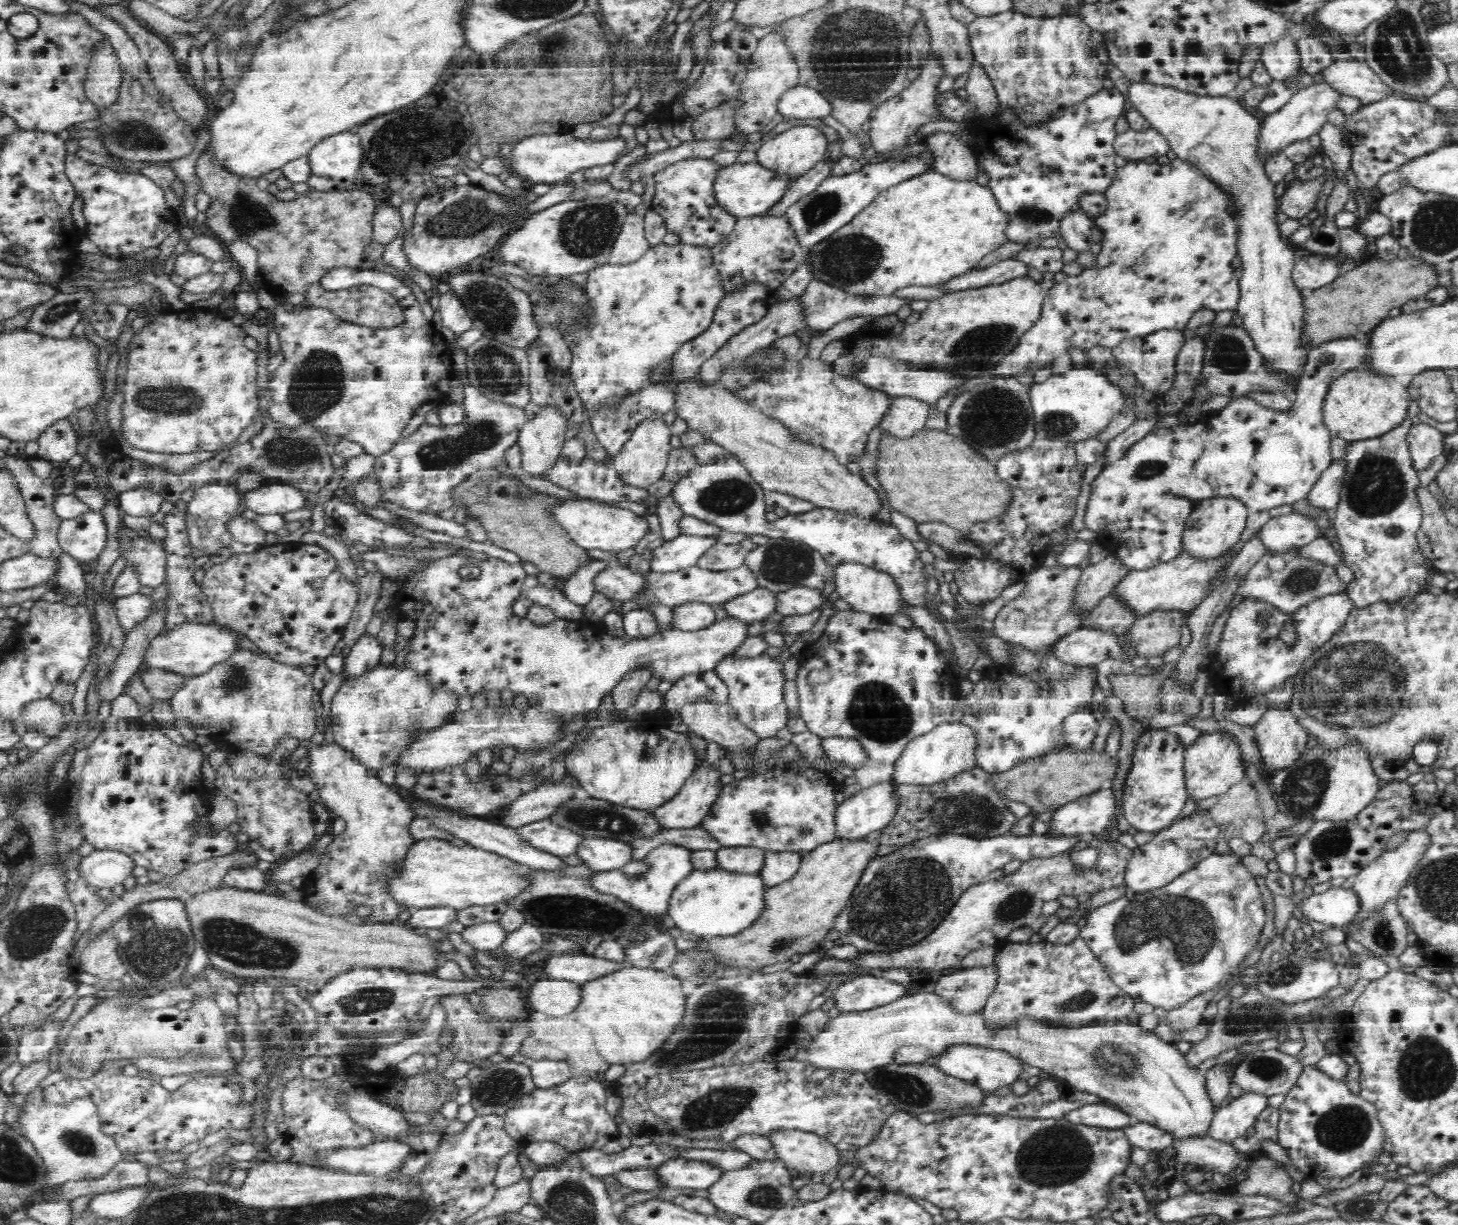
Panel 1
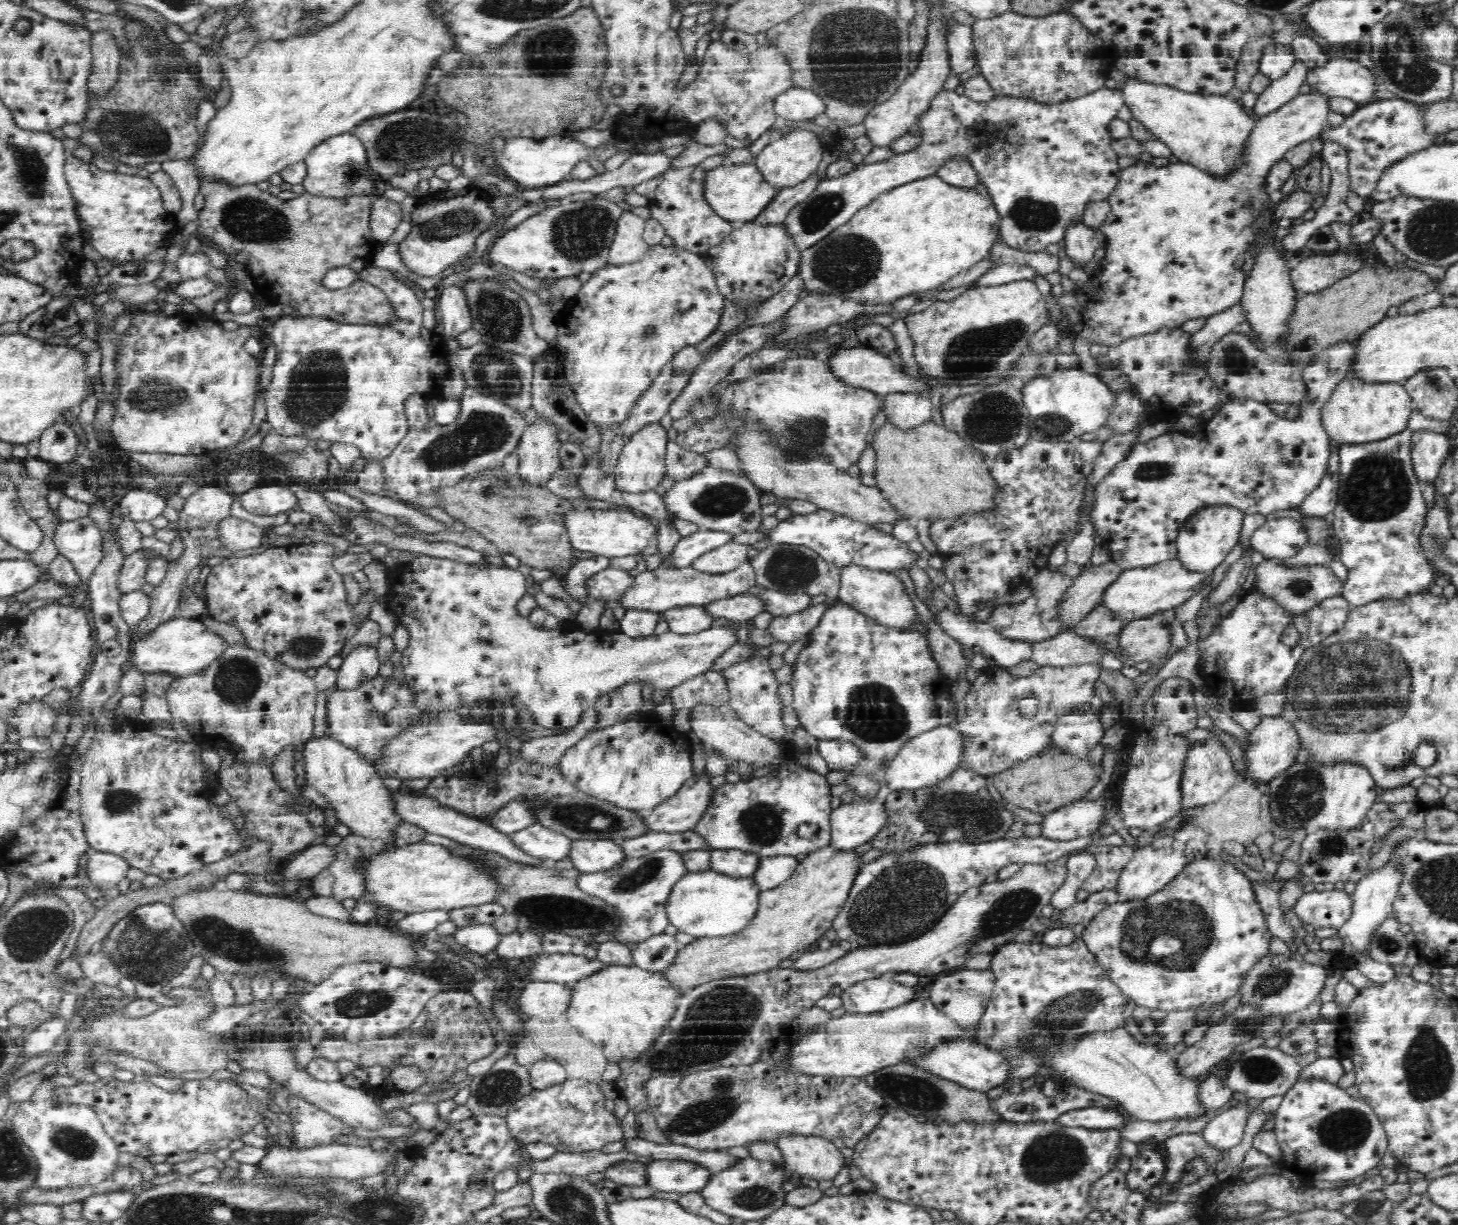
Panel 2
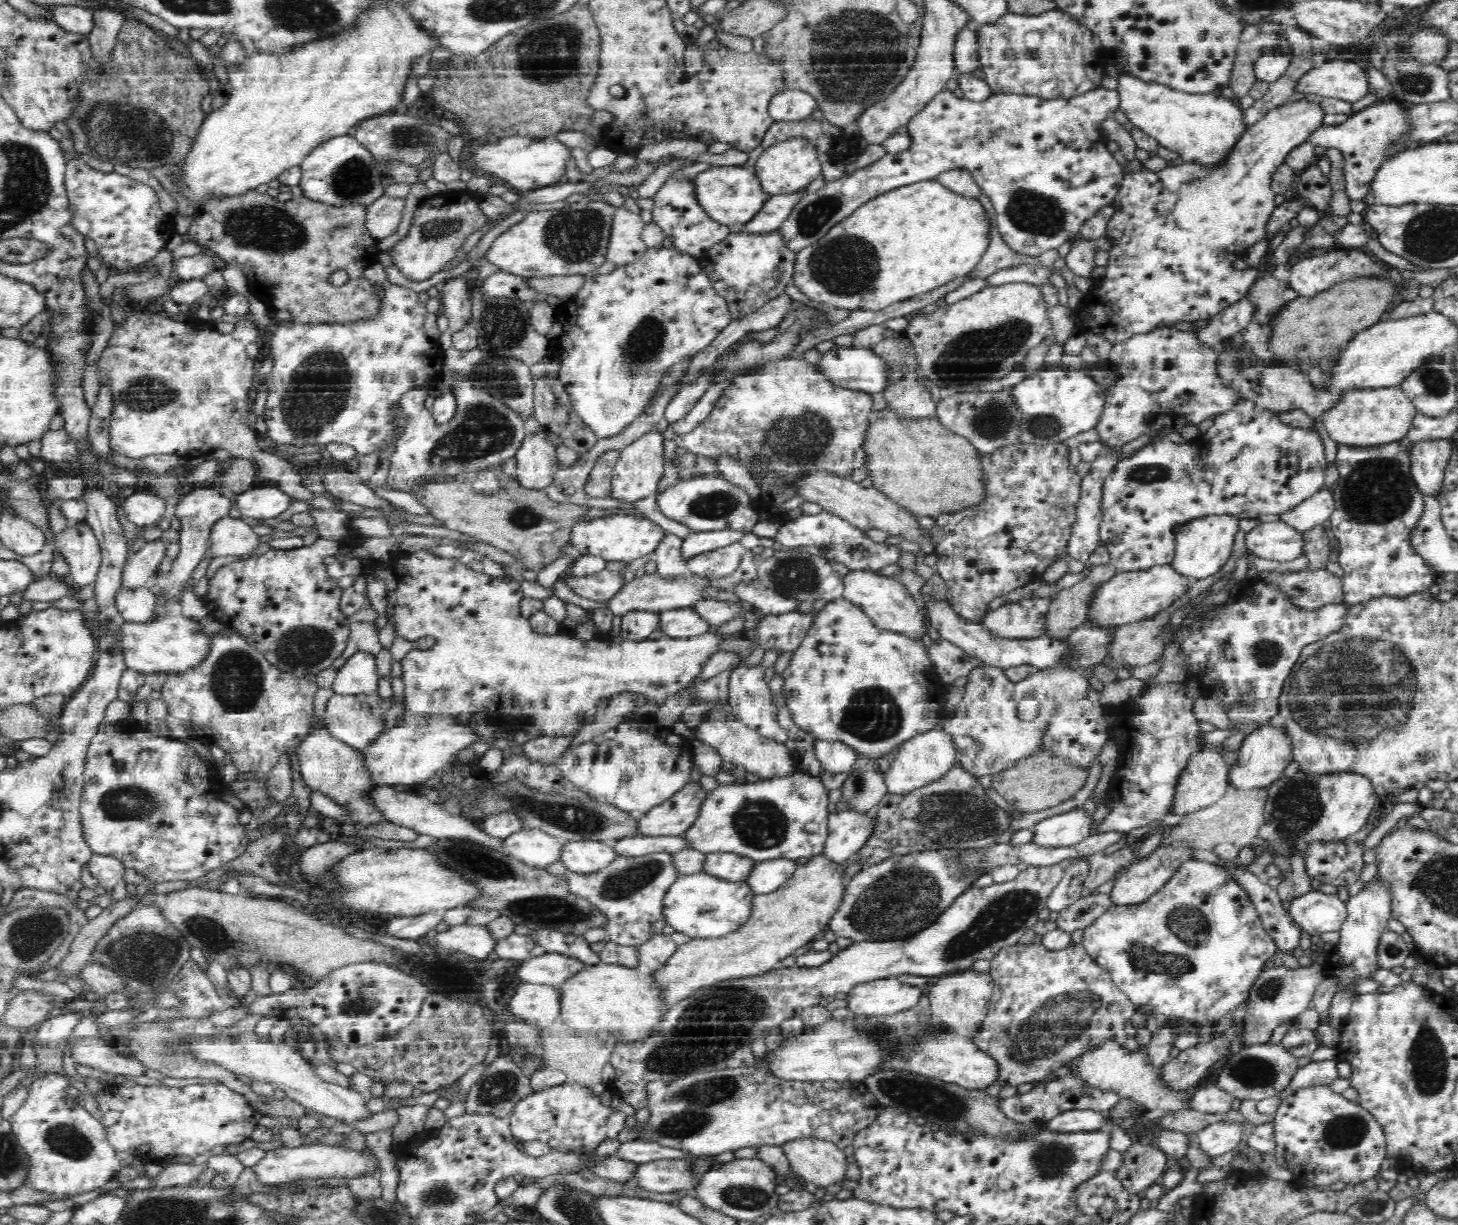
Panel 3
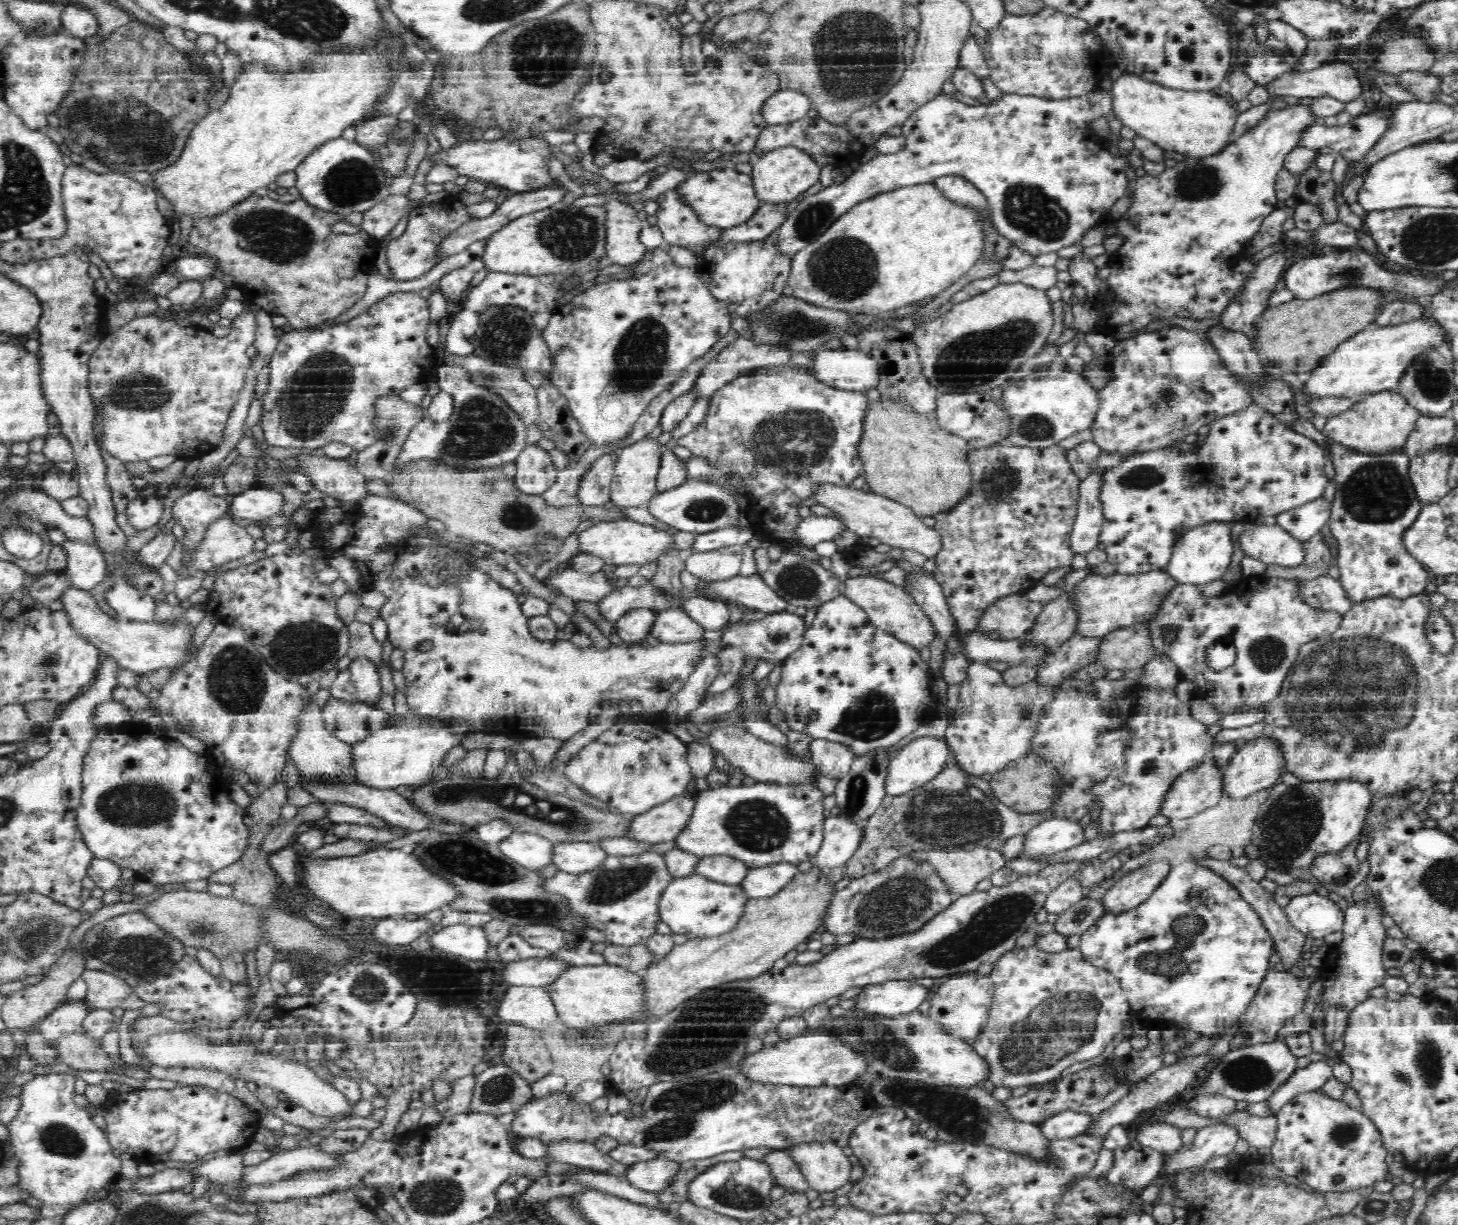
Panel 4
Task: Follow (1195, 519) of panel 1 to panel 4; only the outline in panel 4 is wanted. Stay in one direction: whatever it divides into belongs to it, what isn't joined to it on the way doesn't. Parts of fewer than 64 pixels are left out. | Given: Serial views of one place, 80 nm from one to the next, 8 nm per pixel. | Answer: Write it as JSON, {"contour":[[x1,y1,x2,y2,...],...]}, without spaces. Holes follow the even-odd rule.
{"contour":[[1210,520,1204,524,1191,525,1190,528,1184,529,1184,532,1177,539,1172,558,1166,566,1170,576,1182,584,1195,584,1199,587,1203,583,1220,579,1230,564,1232,546,1234,546,1232,544,1232,526,1234,523,1232,520]]}

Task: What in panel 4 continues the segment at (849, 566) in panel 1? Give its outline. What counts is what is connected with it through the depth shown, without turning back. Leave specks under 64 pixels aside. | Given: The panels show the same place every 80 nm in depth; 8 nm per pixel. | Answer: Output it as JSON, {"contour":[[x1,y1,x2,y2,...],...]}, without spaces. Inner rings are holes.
{"contour":[[871,574,852,576,847,578,844,584,843,595,863,608,875,627,894,633,894,636,901,637,902,640,917,645,920,649,927,646,936,635,935,629,932,628,932,623,922,610,921,605,917,603,905,587,874,577]]}

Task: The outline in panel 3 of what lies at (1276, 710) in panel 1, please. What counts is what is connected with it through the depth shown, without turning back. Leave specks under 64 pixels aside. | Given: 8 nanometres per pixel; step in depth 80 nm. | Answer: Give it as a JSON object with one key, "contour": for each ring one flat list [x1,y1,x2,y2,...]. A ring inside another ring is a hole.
{"contour":[[1269,721,1259,725,1256,731,1248,735,1239,750,1239,759,1232,769,1230,779,1231,785,1240,789,1268,788,1270,784,1278,781,1287,766,1295,761,1294,737,1286,733,1284,726]]}

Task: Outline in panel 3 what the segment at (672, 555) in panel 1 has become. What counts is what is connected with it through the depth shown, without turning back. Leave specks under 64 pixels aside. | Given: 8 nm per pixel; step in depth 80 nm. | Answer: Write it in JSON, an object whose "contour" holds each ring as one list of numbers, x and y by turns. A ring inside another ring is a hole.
{"contour":[[700,530,694,531,683,539,680,548,682,561,687,562,699,554,718,549,739,541,744,533,734,530]]}

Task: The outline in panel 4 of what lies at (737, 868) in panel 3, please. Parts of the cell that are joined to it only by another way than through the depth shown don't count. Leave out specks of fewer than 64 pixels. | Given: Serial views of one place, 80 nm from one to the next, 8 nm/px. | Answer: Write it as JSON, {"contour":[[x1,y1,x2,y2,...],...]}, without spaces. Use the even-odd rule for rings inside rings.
{"contour":[[722,854,703,856,698,863,696,873,710,880,724,881,726,884,741,884,750,870,751,867,745,860]]}

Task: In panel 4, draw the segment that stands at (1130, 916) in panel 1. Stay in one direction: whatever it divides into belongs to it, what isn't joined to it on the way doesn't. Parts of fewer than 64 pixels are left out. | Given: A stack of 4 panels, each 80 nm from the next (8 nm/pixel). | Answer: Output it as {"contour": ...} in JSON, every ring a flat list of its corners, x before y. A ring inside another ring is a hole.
{"contour":[[1188,858,1174,864,1173,871,1167,880,1162,882,1162,886,1157,891,1154,891,1148,897,1148,900,1145,900,1142,904,1122,910,1122,912,1107,911,1104,913,1090,928,1087,928,1081,934,1079,948,1086,960,1114,976,1122,990,1126,993,1129,1005,1132,1008,1132,1014,1138,1014,1140,1018,1150,1018,1152,1023,1155,1021,1161,1023,1174,1021,1184,1030,1189,1029,1200,1032,1202,1036,1205,1035,1206,1037,1212,1037,1217,1032,1223,1035,1224,1031,1233,1026,1238,1017,1248,1008,1255,989,1262,982,1269,964,1274,962,1277,956,1277,946,1273,938,1269,936,1268,931,1264,928,1255,908,1241,895,1237,886,1230,884,1217,870,1210,868,1206,864,1200,864,1195,859]]}

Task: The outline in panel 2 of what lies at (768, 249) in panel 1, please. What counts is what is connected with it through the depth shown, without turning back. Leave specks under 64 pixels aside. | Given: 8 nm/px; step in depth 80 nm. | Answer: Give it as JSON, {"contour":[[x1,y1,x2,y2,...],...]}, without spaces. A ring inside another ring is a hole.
{"contour":[[742,221,736,223,732,232,726,238,709,249,706,253,708,265,716,275,718,289,728,302,730,301,754,301,760,306,761,299,770,299,774,294,782,290,783,285,793,278,801,267,802,250,798,249,789,229,782,222]]}

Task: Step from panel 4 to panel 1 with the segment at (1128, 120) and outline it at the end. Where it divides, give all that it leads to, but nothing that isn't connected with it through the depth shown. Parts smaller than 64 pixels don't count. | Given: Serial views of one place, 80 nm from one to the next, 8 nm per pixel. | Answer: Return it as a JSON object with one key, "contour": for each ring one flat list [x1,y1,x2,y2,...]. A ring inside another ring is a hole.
{"contour":[[1132,82,1128,97,1130,104,1148,119,1149,124,1166,136,1176,156,1191,162,1204,178,1216,185,1218,192,1222,191,1226,195,1238,233,1237,257,1242,263,1239,268,1242,271,1239,279,1239,302,1234,313,1242,318,1242,328,1253,341,1254,349,1262,356,1262,365,1268,369,1268,373,1278,377,1285,386,1289,386,1278,394,1285,395,1286,390,1291,390,1295,395,1309,357,1309,350,1312,348,1306,341,1306,292,1298,289,1293,280,1295,262,1302,250,1295,246,1290,238,1284,240,1280,234,1276,215,1279,213,1279,198,1274,194,1276,182,1270,180,1267,175,1264,157,1260,152,1263,127,1260,119,1258,120,1240,99,1231,98,1230,95,1200,96,1148,82]]}

